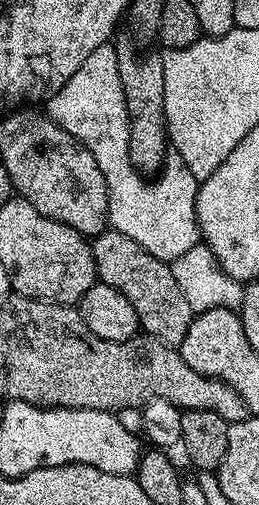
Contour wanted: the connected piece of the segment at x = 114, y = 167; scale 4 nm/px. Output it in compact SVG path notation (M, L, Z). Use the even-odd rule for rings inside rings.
M107 45L94 48L86 60L82 60L82 68L66 80L61 90L49 98L46 103L46 113L52 121L56 122L64 131L70 132L94 156L99 168L103 172L103 179L107 184L107 214L111 229L130 236L142 248L150 252L156 259L171 263L178 256L182 256L187 249L199 245L194 238L180 238L180 222L148 222L148 214L140 214L140 184L145 177L140 171L134 169L129 154L129 118L122 92L121 77L118 76L117 56L115 49Z

